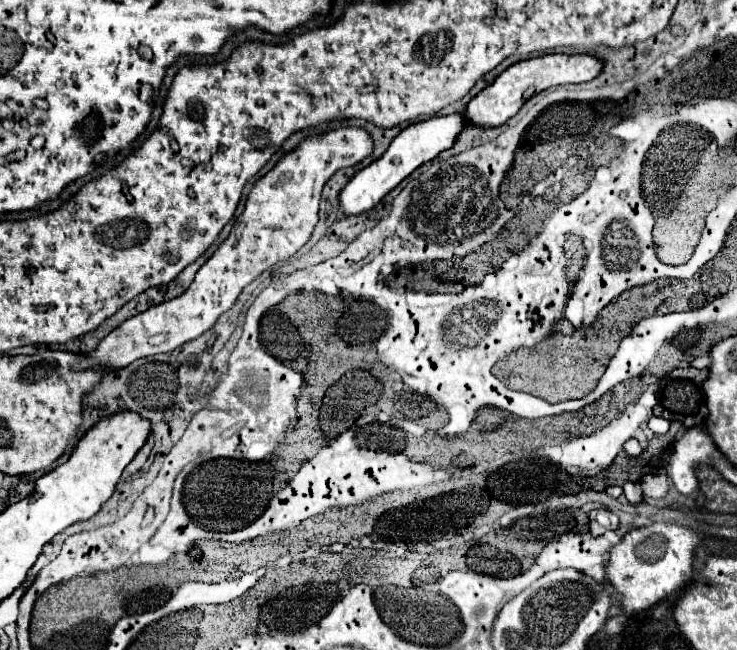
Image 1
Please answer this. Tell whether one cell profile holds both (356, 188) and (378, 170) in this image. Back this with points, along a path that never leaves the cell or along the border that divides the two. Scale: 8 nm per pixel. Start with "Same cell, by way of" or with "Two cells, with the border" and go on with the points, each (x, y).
Same cell, by way of (367, 177)

